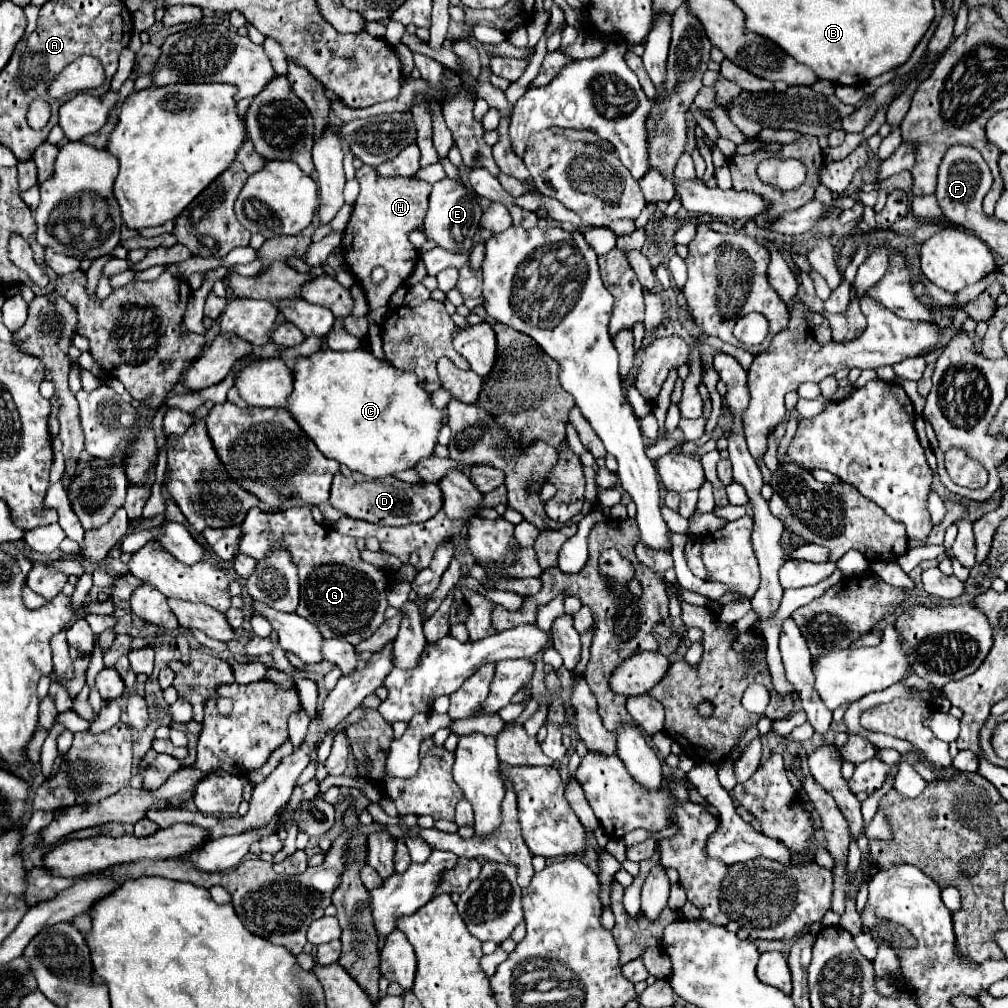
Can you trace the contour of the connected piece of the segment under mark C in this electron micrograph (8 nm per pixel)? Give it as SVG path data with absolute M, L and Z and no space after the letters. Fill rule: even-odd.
M367 349L355 351L317 351L295 363L295 389L287 401L287 411L297 419L319 451L365 475L367 481L383 479L405 469L413 469L421 459L431 457L443 427L443 411L433 407L431 395L421 387L413 371L397 369L385 359L373 357Z

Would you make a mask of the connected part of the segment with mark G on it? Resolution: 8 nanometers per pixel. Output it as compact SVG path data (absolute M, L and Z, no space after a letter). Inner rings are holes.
M253 507L241 527L241 553L251 555L257 561L265 559L273 549L285 549L291 553L301 583L301 601L295 613L311 619L325 639L343 639L359 645L381 627L387 609L385 591L389 585L389 571L365 563L359 557L353 537L339 535L335 529L315 523L307 507L291 507L281 513L263 513Z

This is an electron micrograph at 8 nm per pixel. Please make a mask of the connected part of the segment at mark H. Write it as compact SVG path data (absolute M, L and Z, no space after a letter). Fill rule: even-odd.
M371 165L357 169L357 181L361 185L361 193L343 235L343 257L347 257L351 273L363 287L369 307L377 309L389 305L389 297L411 277L415 263L419 261L417 249L409 243L407 235L423 225L425 199L431 193L431 185L427 181L413 181L413 177L379 177ZM375 267L383 267L387 271L387 277L381 283L371 281L371 271Z

